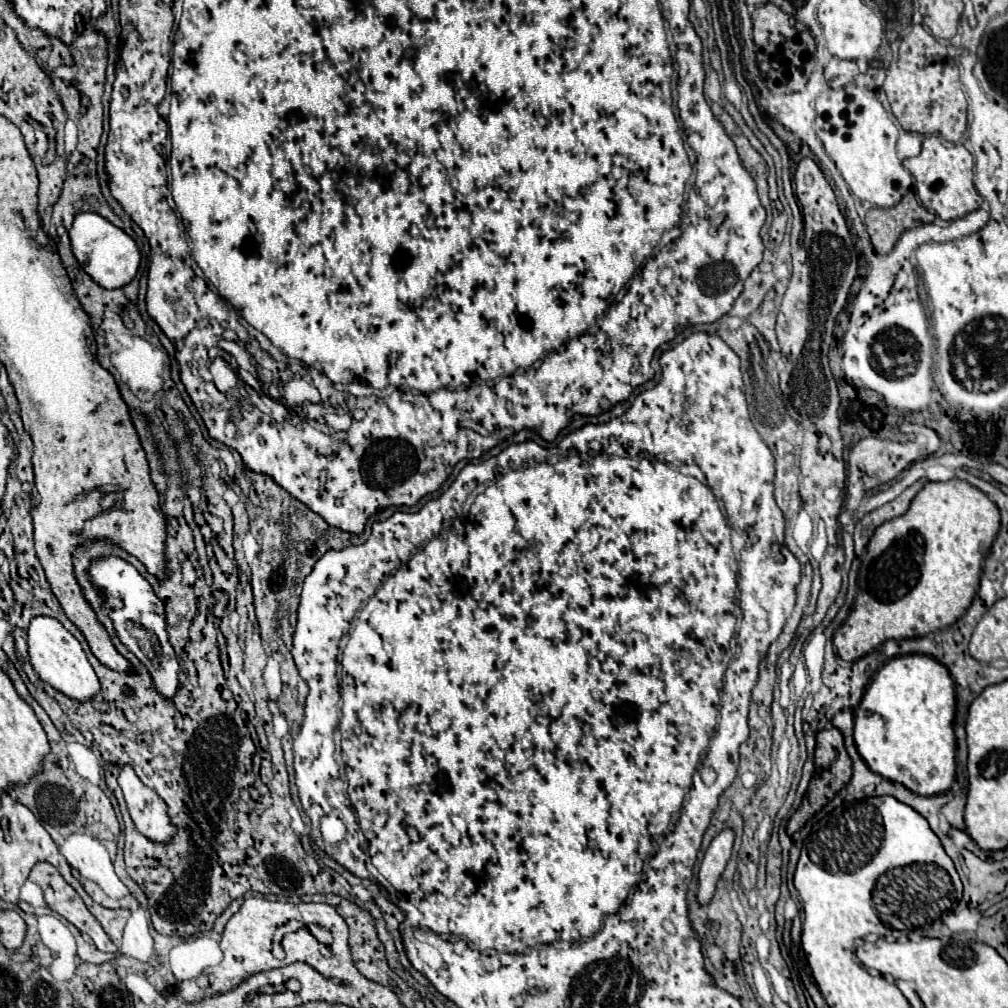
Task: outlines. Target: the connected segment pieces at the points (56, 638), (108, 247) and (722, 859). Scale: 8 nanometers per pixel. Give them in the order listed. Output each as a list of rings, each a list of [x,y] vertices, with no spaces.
[[[50,616],[32,618],[28,628],[28,648],[30,648],[28,650],[30,662],[36,674],[42,678],[42,682],[50,684],[56,692],[66,694],[76,702],[84,702],[94,698],[94,694],[100,690],[98,676],[90,666],[82,650],[82,644],[56,618],[50,618]]]
[[[80,212],[74,218],[74,224],[70,228],[70,242],[72,242],[72,252],[80,266],[100,284],[102,288],[122,288],[126,286],[138,272],[140,264],[140,250],[136,242],[120,228],[110,224],[106,218],[102,218],[96,212]]]
[[[724,828],[708,846],[702,864],[700,864],[700,890],[698,890],[698,900],[700,904],[708,904],[710,898],[714,896],[716,882],[720,874],[726,868],[726,862],[732,856],[732,846],[734,846],[734,830]]]

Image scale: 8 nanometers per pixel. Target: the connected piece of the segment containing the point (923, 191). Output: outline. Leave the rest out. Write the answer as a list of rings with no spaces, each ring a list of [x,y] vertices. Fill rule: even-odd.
[[[926,136],[922,144],[922,152],[916,158],[904,160],[904,168],[914,176],[916,190],[922,204],[936,212],[942,220],[956,220],[980,208],[982,196],[974,188],[974,158],[962,146],[944,146],[944,140],[938,136]]]

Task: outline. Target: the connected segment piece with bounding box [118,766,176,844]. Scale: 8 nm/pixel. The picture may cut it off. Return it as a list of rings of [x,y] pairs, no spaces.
[[[130,766],[122,768],[118,784],[124,790],[126,806],[136,828],[152,842],[166,844],[168,840],[172,840],[172,836],[176,834],[176,826],[166,812],[166,804],[152,788],[144,786]]]

